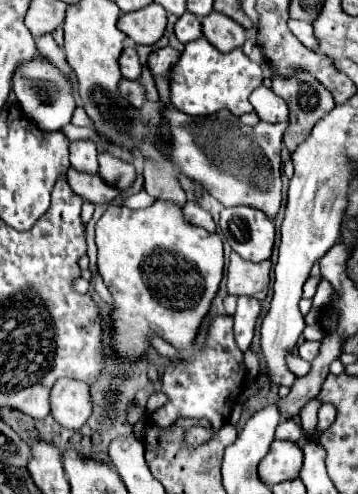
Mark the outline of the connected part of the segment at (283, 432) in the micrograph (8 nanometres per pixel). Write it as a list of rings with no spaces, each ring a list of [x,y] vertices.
[[[285,420],[277,426],[275,438],[279,438],[279,440],[299,440],[299,438],[307,438],[307,434],[305,434],[305,430],[301,428],[299,422]]]

